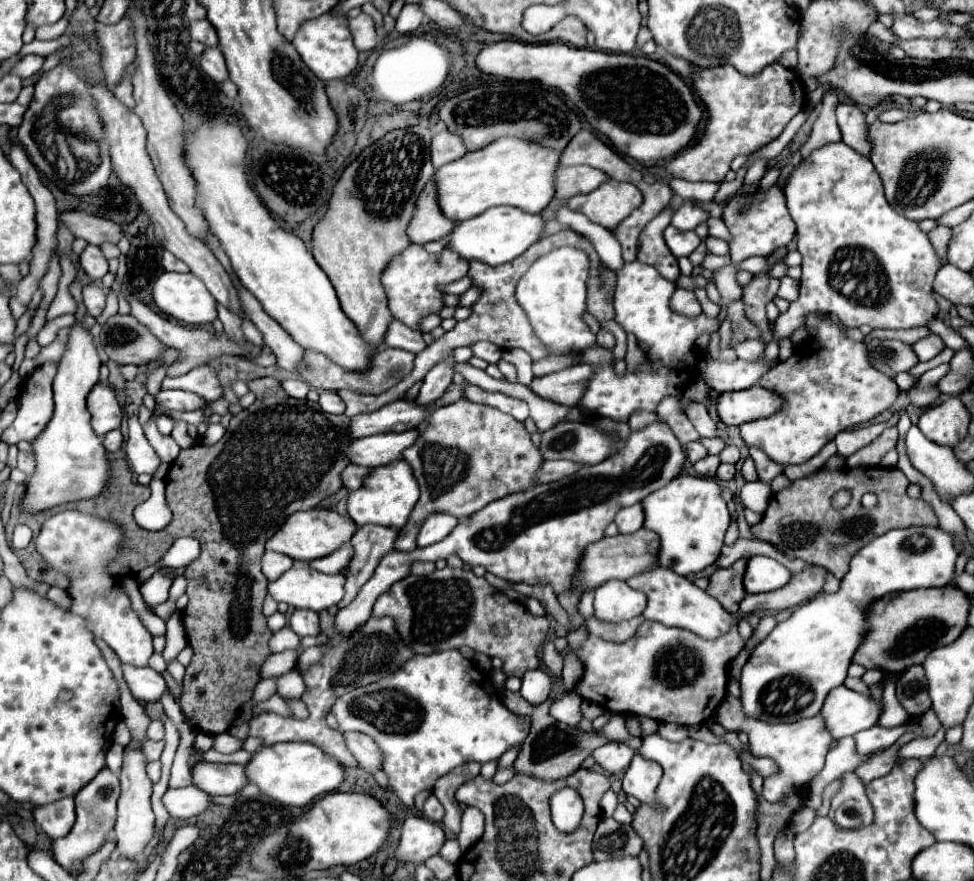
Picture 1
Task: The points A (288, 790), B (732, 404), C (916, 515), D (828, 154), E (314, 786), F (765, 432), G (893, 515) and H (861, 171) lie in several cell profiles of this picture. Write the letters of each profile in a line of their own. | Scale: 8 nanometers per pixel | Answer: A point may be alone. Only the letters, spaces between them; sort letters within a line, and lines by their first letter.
A E
B
C G
D H
F

